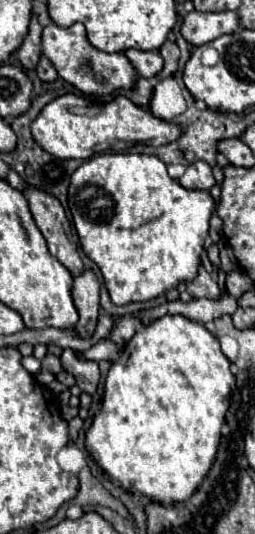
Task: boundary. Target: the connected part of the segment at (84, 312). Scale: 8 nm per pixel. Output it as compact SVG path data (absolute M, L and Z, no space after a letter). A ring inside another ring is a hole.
M84 270L82 276L74 278L72 296L80 314L80 320L76 322L74 330L80 338L90 338L94 334L96 320L100 314L100 284L90 270Z

